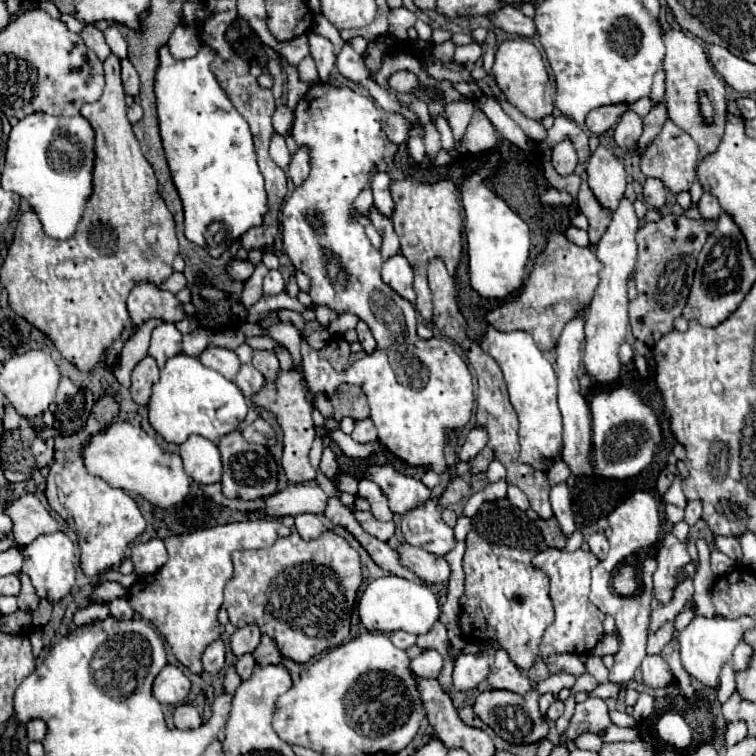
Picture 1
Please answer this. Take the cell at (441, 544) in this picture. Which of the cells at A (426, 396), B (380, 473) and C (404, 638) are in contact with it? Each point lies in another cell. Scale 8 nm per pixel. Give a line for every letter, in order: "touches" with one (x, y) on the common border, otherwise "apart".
A: apart
B: touches (417, 506)
C: apart

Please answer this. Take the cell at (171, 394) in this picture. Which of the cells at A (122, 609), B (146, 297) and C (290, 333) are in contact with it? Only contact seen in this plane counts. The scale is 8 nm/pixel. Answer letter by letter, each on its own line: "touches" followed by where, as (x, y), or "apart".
A: apart
B: apart
C: apart

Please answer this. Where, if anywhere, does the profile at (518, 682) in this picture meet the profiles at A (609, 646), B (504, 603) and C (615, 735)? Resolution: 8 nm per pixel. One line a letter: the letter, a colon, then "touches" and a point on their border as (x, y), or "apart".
A: apart
B: touches (511, 659)
C: apart

